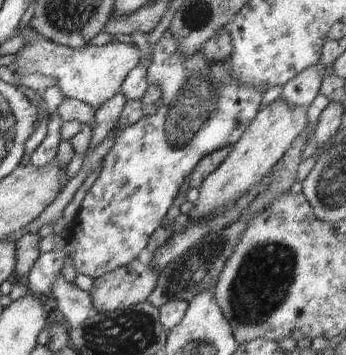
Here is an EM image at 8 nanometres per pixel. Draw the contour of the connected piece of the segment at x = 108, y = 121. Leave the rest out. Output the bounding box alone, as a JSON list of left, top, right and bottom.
[87,93,126,153]

